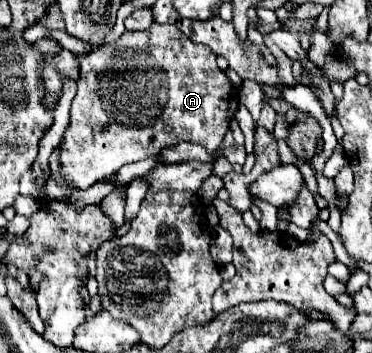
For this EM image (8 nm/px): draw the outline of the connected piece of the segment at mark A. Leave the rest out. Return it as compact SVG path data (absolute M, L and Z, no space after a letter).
M153 23L147 31L127 31L115 43L83 55L79 65L77 95L71 105L69 127L59 143L59 165L65 185L89 189L99 179L117 173L123 165L157 155L163 147L191 141L215 151L229 131L239 97L227 75L217 67L217 55L191 43L177 27Z

